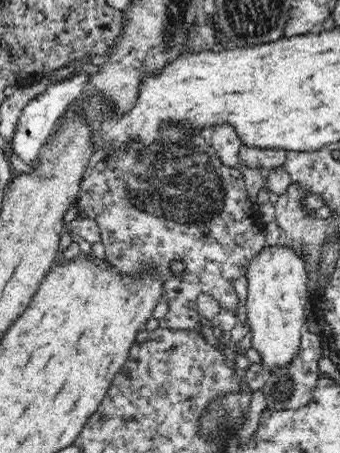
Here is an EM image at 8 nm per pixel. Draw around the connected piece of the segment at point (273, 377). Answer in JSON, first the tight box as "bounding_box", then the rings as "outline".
{"bounding_box":[262,329,322,410],"outline":[[[304,329],[300,340],[298,356],[286,368],[282,366],[282,368],[270,369],[268,372],[266,384],[262,388],[267,408],[272,410],[288,410],[308,405],[319,379],[318,360],[322,358],[321,338],[316,333]]]}

